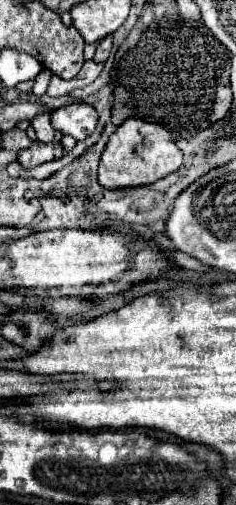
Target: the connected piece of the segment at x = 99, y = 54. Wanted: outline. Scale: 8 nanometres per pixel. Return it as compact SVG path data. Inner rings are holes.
M105 37L105 39L99 41L97 51L95 51L95 57L93 57L97 63L105 63L105 61L107 61L109 51L111 51L111 39L113 39L113 37Z

